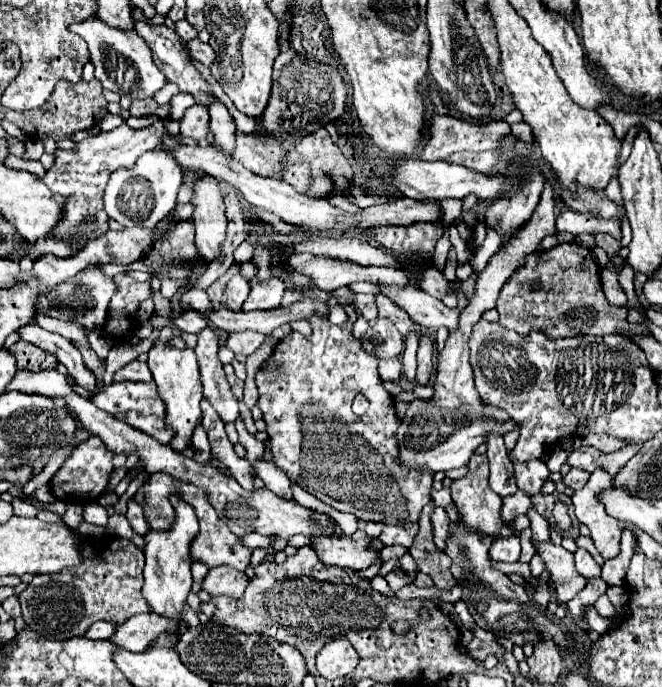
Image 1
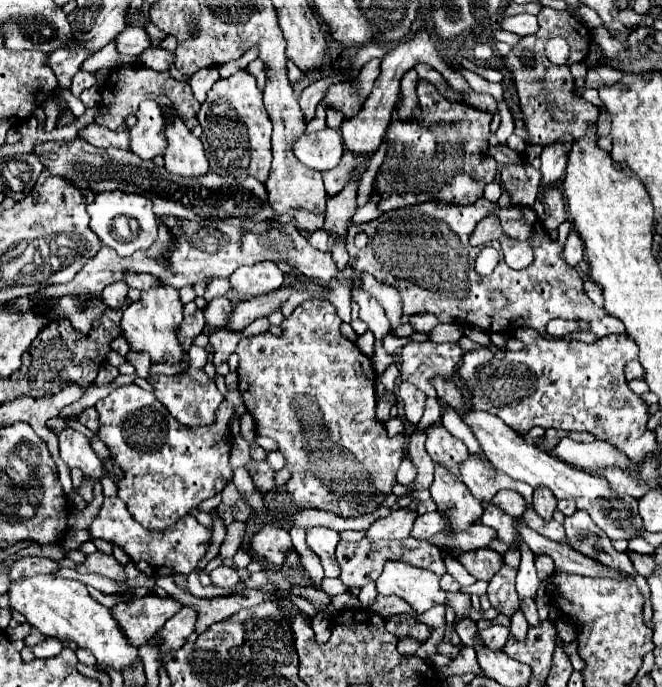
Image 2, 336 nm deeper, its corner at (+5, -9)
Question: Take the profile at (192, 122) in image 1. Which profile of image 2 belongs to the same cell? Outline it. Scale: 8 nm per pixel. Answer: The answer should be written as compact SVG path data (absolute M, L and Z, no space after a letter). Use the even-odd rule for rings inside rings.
M147 99L137 109L137 123L129 129L129 151L143 159L163 155L163 117L155 101Z

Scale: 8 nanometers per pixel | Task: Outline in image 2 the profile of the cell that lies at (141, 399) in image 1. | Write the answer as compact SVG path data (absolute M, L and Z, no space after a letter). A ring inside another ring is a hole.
M135 383L123 385L109 393L95 405L101 427L99 439L109 447L111 457L121 465L121 479L117 481L117 495L125 501L131 517L143 527L163 531L201 501L217 495L233 481L229 465L229 451L233 435L229 429L235 405L223 401L215 411L215 421L203 427L185 427L175 421L151 391Z

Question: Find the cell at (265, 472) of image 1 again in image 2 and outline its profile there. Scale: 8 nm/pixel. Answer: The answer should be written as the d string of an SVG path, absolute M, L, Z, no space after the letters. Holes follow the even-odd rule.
M327 527L307 529L307 545L321 559L325 577L339 577L341 569L335 559L335 547L339 543L339 533Z

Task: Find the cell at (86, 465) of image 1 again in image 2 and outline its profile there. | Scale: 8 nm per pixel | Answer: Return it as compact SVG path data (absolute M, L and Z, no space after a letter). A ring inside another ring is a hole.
M65 429L59 435L59 449L61 449L61 459L69 467L79 467L87 477L93 477L95 481L101 479L103 463L93 453L85 435L77 433L75 429Z

